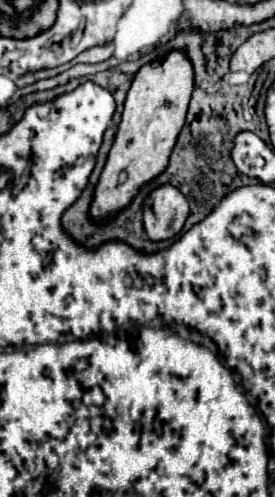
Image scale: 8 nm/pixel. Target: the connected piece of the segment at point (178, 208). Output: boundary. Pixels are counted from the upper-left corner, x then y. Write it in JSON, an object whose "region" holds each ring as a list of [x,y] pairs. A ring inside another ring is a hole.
{"region":[[[172,185],[154,189],[144,201],[144,231],[150,241],[176,237],[188,219],[188,201]]]}

